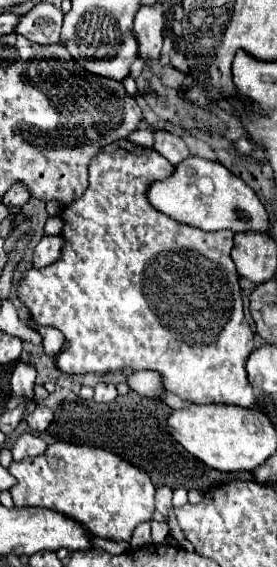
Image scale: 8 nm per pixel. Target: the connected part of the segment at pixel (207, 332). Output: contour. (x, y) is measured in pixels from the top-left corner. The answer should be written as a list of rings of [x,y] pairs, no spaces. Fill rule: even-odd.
[[[117,140],[109,146],[103,146],[89,164],[89,188],[87,188],[87,192],[77,202],[67,204],[63,208],[63,212],[59,214],[65,222],[63,230],[61,230],[61,236],[65,238],[61,258],[45,268],[27,270],[17,286],[17,298],[31,310],[33,320],[39,326],[55,326],[65,334],[67,346],[57,356],[57,366],[65,374],[87,374],[87,372],[105,374],[105,372],[125,370],[125,368],[129,368],[133,372],[135,370],[155,370],[161,374],[163,388],[167,392],[173,392],[191,404],[231,404],[231,406],[241,406],[247,410],[259,410],[257,398],[255,398],[253,388],[247,382],[247,374],[245,374],[245,358],[255,348],[255,340],[253,340],[255,334],[245,320],[239,276],[237,276],[235,264],[229,256],[231,246],[233,246],[233,232],[231,230],[203,232],[199,228],[169,220],[169,216],[153,210],[147,204],[145,190],[147,190],[149,182],[155,182],[157,178],[167,178],[169,174],[173,174],[173,166],[165,158],[161,158],[161,154],[157,154],[153,148],[143,148],[143,146],[137,146],[129,140]]]

